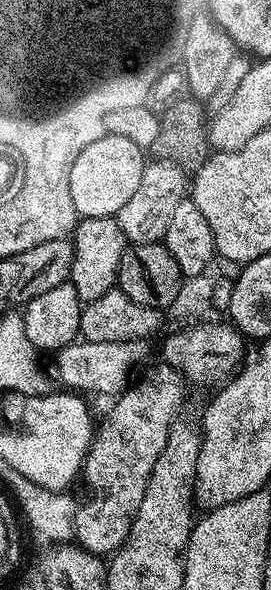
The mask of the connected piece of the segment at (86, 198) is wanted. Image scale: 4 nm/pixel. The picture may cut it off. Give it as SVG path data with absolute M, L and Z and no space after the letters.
M105 134L98 141L86 145L70 169L70 201L74 201L77 216L89 219L114 217L122 205L138 189L142 169L146 162L145 152L129 138Z

